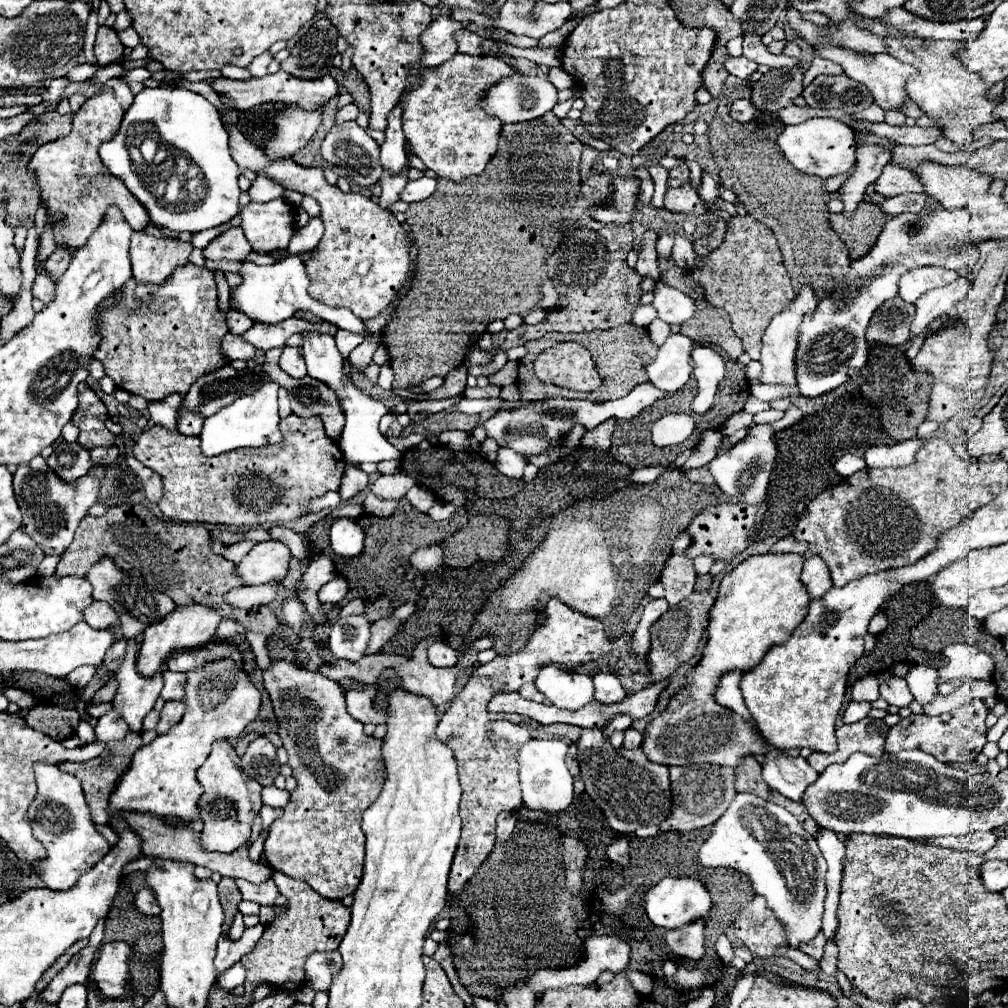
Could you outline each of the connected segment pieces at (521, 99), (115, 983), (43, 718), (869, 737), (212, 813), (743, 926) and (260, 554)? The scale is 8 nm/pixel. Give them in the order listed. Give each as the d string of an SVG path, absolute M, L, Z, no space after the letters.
M512 72L512 76L508 76L506 80L500 80L498 84L492 84L490 88L486 88L484 96L480 96L478 104L480 108L492 116L498 118L502 124L516 124L516 122L524 122L524 120L534 120L540 118L542 114L550 112L554 108L556 100L556 86L542 78L542 76L528 76L522 72Z
M108 942L100 948L100 956L92 968L92 978L102 998L122 998L130 982L130 954L126 942Z
M38 704L30 708L30 714L26 714L26 724L52 740L66 740L76 732L76 726L80 722L80 714L70 708L58 708L48 704Z
M864 718L854 724L844 724L836 730L838 750L834 754L812 752L808 758L808 764L816 772L824 772L828 764L846 762L854 752L864 752L868 756L882 756L884 754L882 742L886 732L888 732L888 726L884 724L884 720Z
M216 740L212 744L212 752L208 760L196 772L198 782L204 788L204 794L198 800L200 820L204 822L204 830L200 834L200 848L202 850L216 850L216 852L234 852L242 844L250 840L254 818L262 806L260 790L262 786L250 780L242 768L240 758L234 752L234 746L228 740Z
M754 896L750 906L736 918L734 930L736 938L760 958L774 958L778 948L788 946L784 924L766 906L764 896Z
M258 542L236 564L236 576L248 586L282 580L288 572L290 556L290 550L282 542Z

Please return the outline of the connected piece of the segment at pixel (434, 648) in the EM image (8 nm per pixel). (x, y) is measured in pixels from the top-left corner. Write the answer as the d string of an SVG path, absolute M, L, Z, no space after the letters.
M436 642L428 648L428 662L432 666L438 666L438 668L444 668L444 666L456 666L458 658L456 658L456 650L450 648L448 644L444 642Z

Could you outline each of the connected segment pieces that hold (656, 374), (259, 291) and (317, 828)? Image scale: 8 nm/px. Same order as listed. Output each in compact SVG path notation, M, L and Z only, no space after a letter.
M672 332L660 346L656 360L646 368L650 382L664 392L676 392L682 388L692 374L692 348L694 342L688 336Z
M300 254L288 256L282 262L274 262L268 266L258 266L250 260L244 260L238 274L242 278L242 284L238 288L234 288L230 294L232 310L246 314L252 322L278 324L286 318L292 318L298 310L302 310L302 312L310 310L312 312L312 308L316 306L314 300L308 296L310 280L306 276L304 262L302 262Z
M276 660L272 662L272 668L264 672L264 688L268 690L276 712L278 736L288 750L288 766L298 782L284 814L270 826L266 838L266 858L274 870L308 882L320 896L328 900L342 900L344 896L354 894L362 876L366 836L360 822L362 812L378 798L386 780L386 764L382 758L384 740L364 732L362 722L354 720L346 712L342 686L318 672L298 668L286 660Z

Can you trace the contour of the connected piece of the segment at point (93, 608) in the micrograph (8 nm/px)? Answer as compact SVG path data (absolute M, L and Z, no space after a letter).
M92 602L88 608L84 608L84 620L92 626L92 628L116 628L120 638L122 638L122 632L120 632L120 622L118 622L118 616L116 612L104 604L104 602Z

